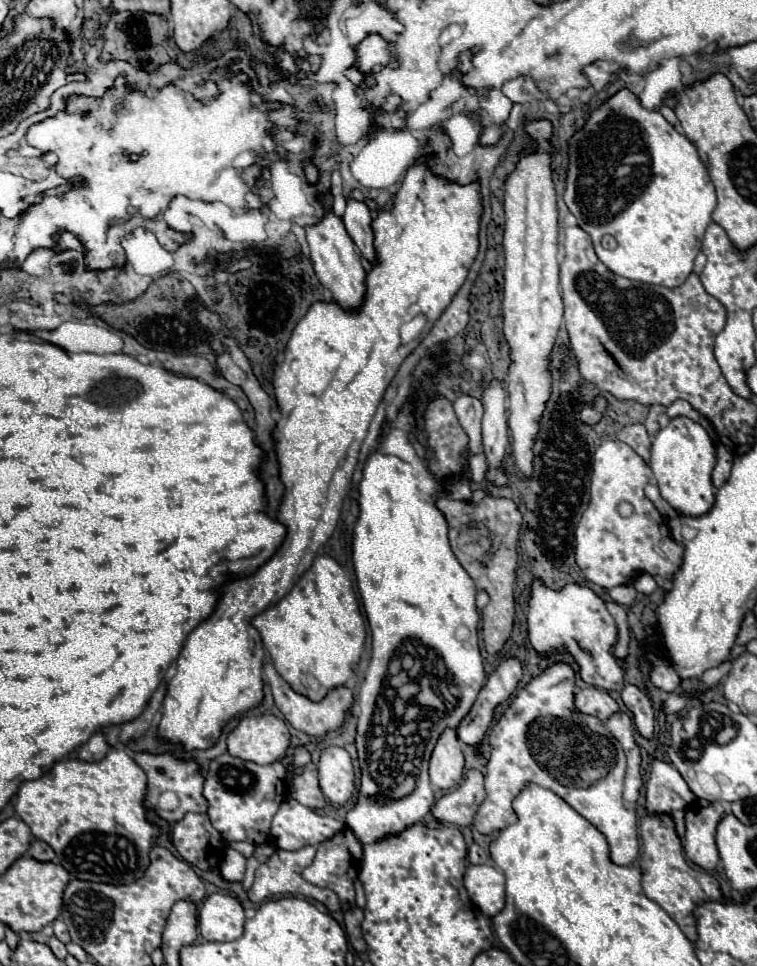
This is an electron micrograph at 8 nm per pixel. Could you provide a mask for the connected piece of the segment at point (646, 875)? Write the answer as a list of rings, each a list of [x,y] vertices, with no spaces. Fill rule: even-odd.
[[[644,815],[640,821],[642,831],[642,855],[640,855],[640,871],[642,871],[642,889],[648,899],[656,901],[682,929],[682,933],[694,943],[696,941],[696,919],[692,915],[694,907],[702,901],[718,901],[722,899],[718,881],[702,871],[692,869],[684,859],[682,841],[674,831],[674,821],[670,815]]]

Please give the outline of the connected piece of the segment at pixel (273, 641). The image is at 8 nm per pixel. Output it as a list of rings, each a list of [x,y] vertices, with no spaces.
[[[316,555],[312,567],[298,579],[292,591],[276,607],[256,615],[252,625],[258,629],[282,679],[312,701],[320,701],[328,689],[352,679],[366,637],[352,583],[344,569],[328,555]]]

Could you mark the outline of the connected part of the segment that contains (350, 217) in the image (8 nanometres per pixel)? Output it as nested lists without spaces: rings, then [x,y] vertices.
[[[346,199],[346,213],[342,217],[348,235],[358,245],[360,253],[366,257],[366,261],[376,261],[374,255],[374,235],[372,235],[372,217],[368,211],[368,205],[358,199]]]

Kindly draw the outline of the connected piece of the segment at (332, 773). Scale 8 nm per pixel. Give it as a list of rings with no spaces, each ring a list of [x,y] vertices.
[[[326,747],[318,761],[318,781],[322,793],[334,803],[346,803],[354,791],[354,767],[346,749]]]

